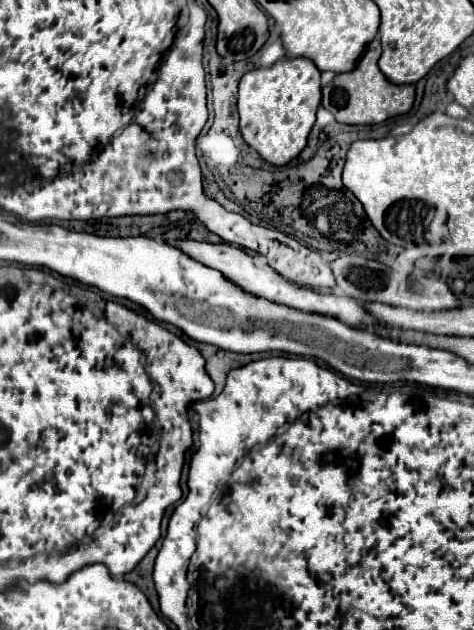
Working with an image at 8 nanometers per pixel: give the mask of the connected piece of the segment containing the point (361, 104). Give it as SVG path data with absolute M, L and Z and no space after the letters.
M375 38L367 46L365 54L361 56L361 60L353 68L353 72L335 74L331 78L331 82L327 82L323 86L321 106L325 110L329 110L337 122L343 122L343 124L379 124L379 122L385 122L387 118L407 114L411 110L411 106L415 102L415 86L391 84L379 72L379 66L377 66L379 56L381 56L381 42L379 42L379 38Z

